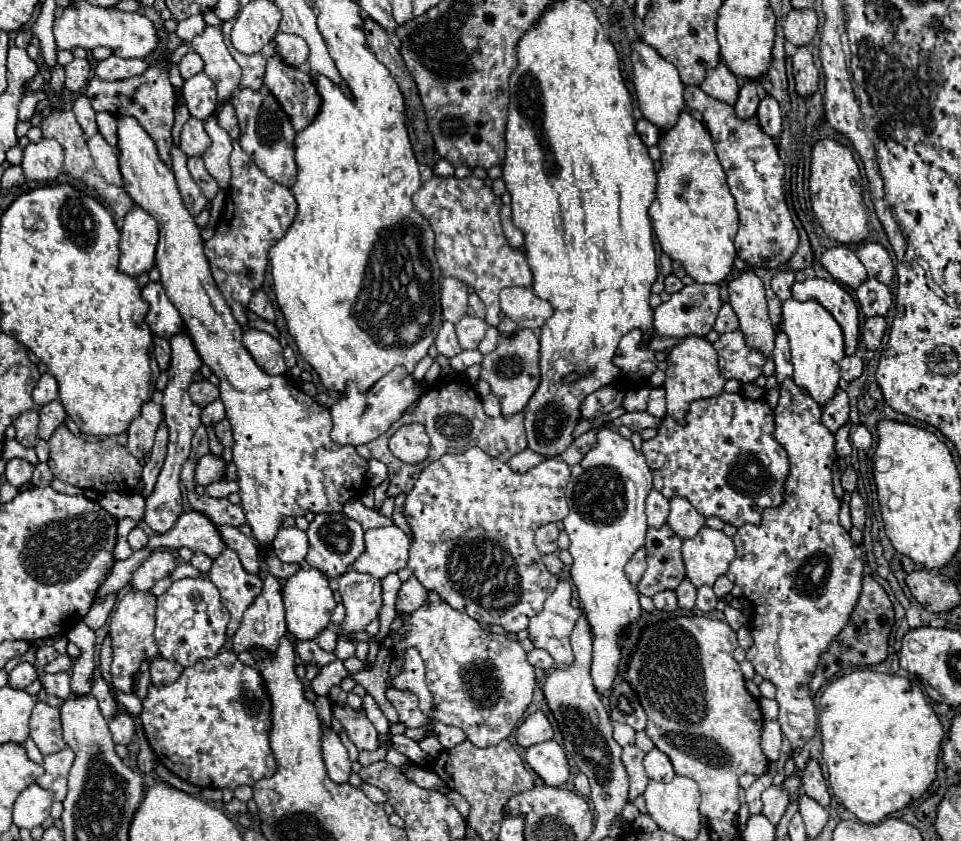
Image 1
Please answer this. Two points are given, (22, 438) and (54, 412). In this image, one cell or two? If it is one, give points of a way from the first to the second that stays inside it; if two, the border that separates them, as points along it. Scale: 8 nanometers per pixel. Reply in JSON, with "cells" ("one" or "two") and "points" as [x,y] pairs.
{"cells":"two","points":[[38,411],[40,416],[40,422],[38,425],[38,437],[40,439]]}

